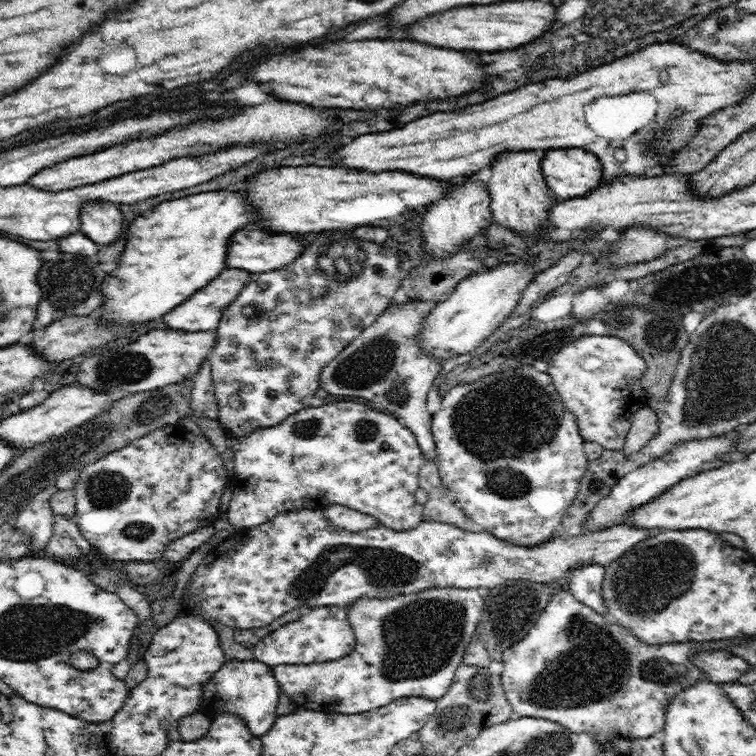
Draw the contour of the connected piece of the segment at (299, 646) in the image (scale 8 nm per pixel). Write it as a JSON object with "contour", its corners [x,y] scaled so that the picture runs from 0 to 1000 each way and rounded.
{"contour":[[[433,802],[407,804],[389,823],[369,828],[335,854],[339,873],[364,882],[374,878],[413,878],[455,870],[466,862],[470,836],[460,817],[460,803]]]}

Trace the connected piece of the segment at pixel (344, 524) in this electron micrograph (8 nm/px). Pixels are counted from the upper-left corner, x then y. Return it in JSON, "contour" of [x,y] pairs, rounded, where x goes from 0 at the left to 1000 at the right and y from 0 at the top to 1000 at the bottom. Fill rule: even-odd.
{"contour":[[[450,667],[433,668],[427,675],[429,684],[435,690],[435,694],[439,698],[446,698],[446,701],[476,704],[476,701],[492,698],[492,696],[503,692],[497,685],[487,680],[480,680],[474,675],[467,675]]]}

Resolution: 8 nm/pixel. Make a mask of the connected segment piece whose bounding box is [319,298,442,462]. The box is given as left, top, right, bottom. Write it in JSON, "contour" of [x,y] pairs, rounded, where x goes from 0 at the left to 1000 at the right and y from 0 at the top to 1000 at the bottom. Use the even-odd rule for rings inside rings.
{"contour":[[[542,394],[529,402],[520,399],[487,434],[479,437],[474,447],[468,447],[439,479],[429,484],[422,507],[434,521],[483,526],[495,532],[497,542],[511,542],[524,552],[534,553],[536,563],[550,578],[560,604],[577,611],[571,548],[563,541],[563,521],[582,495],[585,478],[561,468],[552,451],[562,421],[567,417],[550,409],[557,399],[552,394]]]}

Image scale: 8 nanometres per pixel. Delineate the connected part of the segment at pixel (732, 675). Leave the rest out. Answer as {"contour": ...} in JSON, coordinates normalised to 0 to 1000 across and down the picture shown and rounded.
{"contour":[[[926,858],[914,872],[925,881],[937,899],[946,903],[974,902],[992,881],[987,873],[971,866],[966,860]]]}

